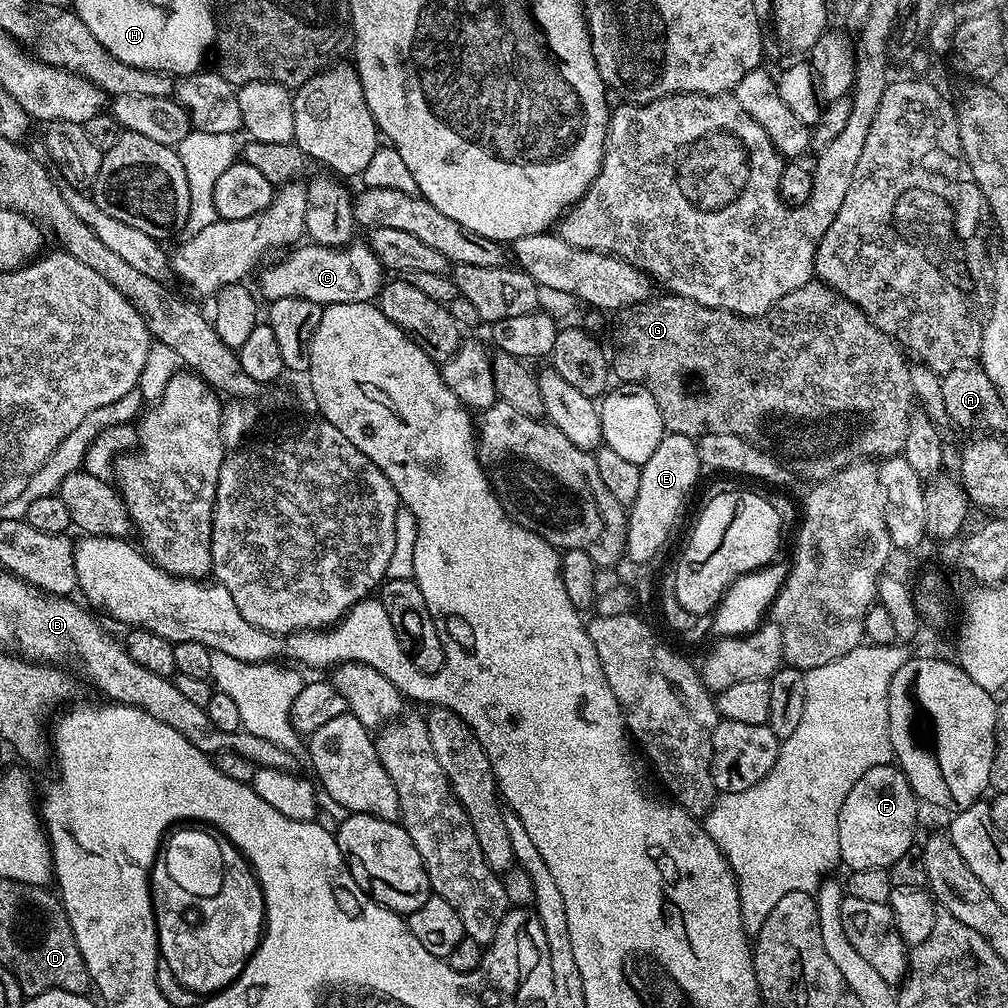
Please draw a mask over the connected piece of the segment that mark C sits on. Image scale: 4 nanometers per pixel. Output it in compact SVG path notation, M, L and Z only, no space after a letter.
M304 242L293 247L285 260L280 260L264 276L265 301L271 302L278 298L306 298L321 306L329 304L366 304L375 301L380 287L386 283L386 269L367 243L353 242L344 247L328 247L326 245Z

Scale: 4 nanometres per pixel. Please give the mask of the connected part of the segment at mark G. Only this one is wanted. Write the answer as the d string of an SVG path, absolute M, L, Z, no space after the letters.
M809 282L798 290L786 294L770 311L760 316L739 316L737 312L727 312L721 308L702 306L685 296L671 294L653 295L641 304L630 304L619 309L616 320L616 353L610 356L610 364L620 375L619 379L626 384L643 384L654 394L658 406L662 410L664 427L668 432L677 432L693 438L709 432L710 434L734 434L743 440L749 440L757 448L767 449L781 461L790 465L791 471L805 476L808 482L829 480L846 466L871 461L873 458L899 456L904 451L906 430L914 415L914 395L910 382L909 363L904 362L905 353L901 351L895 340L887 336L870 318L855 304L838 294L828 284Z

